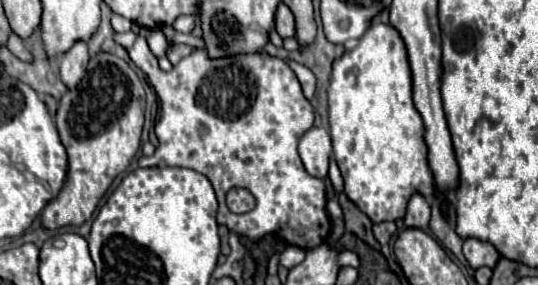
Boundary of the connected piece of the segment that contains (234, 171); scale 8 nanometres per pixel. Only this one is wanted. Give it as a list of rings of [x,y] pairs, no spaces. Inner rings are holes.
[[[138,37],[128,49],[132,63],[150,77],[150,85],[156,89],[160,99],[162,115],[154,131],[160,141],[160,147],[151,156],[138,159],[140,168],[150,167],[188,167],[198,173],[204,173],[218,197],[218,223],[226,225],[238,235],[250,239],[260,239],[268,233],[274,233],[286,239],[290,245],[302,249],[312,249],[330,233],[330,219],[326,213],[326,185],[322,179],[314,179],[306,173],[298,157],[298,141],[314,125],[314,109],[310,101],[302,95],[300,81],[296,73],[288,67],[286,61],[272,57],[268,53],[238,55],[224,59],[208,59],[204,49],[194,51],[184,57],[172,71],[164,73],[158,67],[156,57],[146,45],[144,37]],[[206,77],[206,101],[202,99],[202,85]],[[234,187],[244,187],[256,197],[256,207],[248,213],[232,213],[226,207],[226,193]]]

